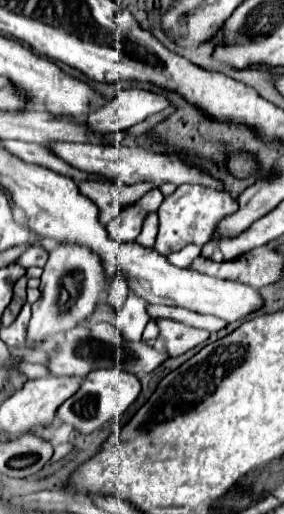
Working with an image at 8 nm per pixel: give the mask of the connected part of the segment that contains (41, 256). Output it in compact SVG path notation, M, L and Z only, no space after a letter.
M32 247L28 249L26 253L22 253L22 257L16 261L20 265L24 265L26 269L32 267L32 265L38 265L38 267L44 267L48 261L48 251L44 247Z

